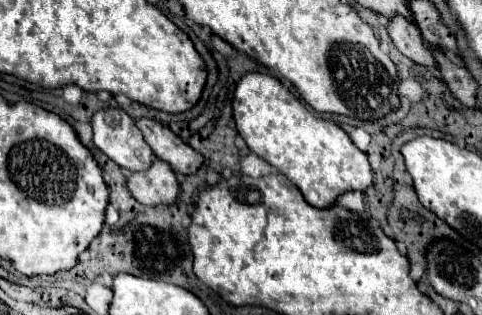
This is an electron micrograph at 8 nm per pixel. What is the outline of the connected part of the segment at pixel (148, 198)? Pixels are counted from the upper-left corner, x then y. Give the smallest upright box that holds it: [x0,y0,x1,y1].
[127,159,179,205]

